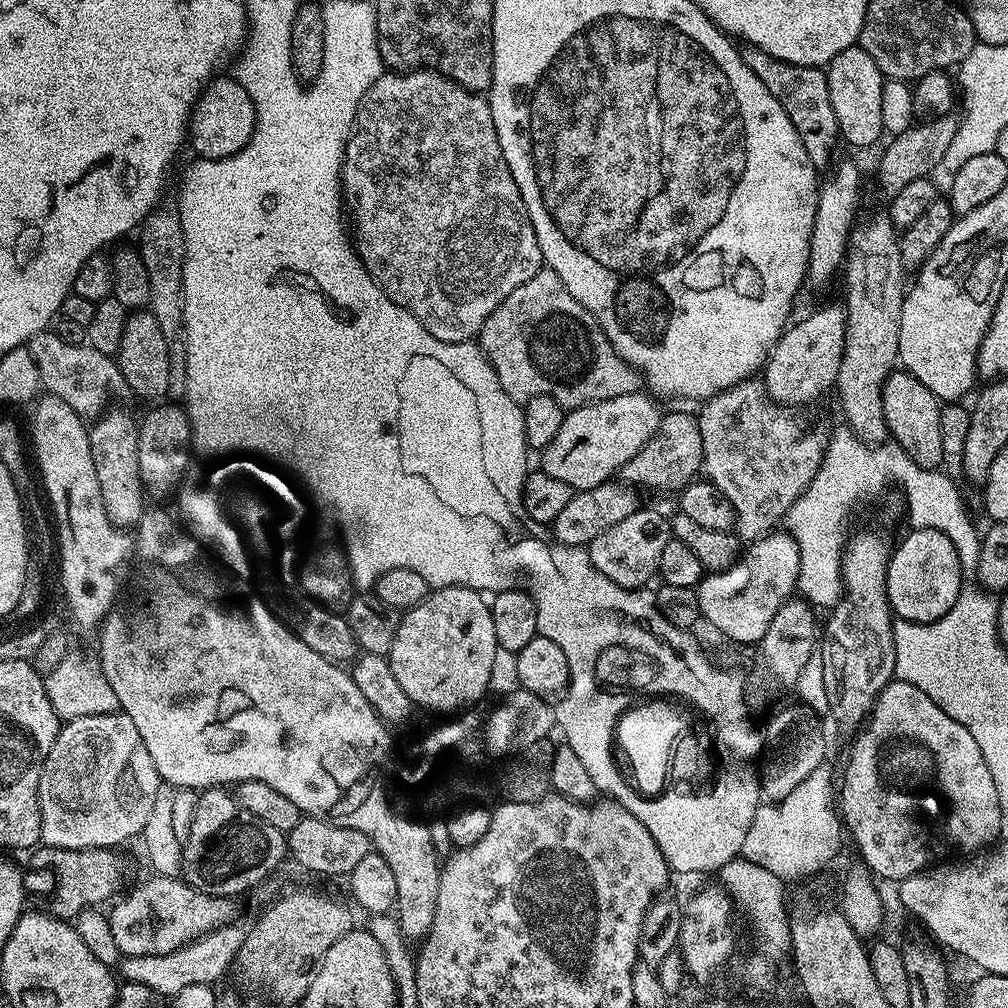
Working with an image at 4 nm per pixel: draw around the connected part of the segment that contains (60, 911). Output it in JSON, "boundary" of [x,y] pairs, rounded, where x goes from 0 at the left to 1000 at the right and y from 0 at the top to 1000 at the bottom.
{"boundary":[[[47,839],[37,840],[34,845],[37,859],[49,861],[53,871],[56,872],[56,882],[52,885],[52,894],[46,898],[47,904],[57,913],[71,915],[80,905],[103,899],[99,897],[106,898],[120,884],[118,883],[119,849],[117,846],[118,844],[109,841],[65,843]]]}

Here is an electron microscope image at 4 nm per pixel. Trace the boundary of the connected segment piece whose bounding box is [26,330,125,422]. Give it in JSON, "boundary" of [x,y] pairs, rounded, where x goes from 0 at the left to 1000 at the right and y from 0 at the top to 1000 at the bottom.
{"boundary":[[[45,327],[34,331],[26,344],[30,347],[30,355],[34,355],[34,363],[38,363],[41,386],[47,392],[62,395],[62,399],[85,419],[94,418],[108,404],[107,396],[124,384],[123,373],[114,356],[101,351],[101,347],[93,347],[85,339],[66,341],[58,335],[55,327]]]}

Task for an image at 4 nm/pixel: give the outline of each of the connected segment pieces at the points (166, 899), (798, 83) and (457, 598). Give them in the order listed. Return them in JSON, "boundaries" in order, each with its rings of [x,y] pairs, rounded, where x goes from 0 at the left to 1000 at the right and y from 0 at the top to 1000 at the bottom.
{"boundaries":[[[[174,869],[148,870],[128,889],[120,888],[106,906],[109,927],[117,935],[120,949],[167,947],[235,912],[233,892],[200,887]]],[[[739,47],[736,52],[740,65],[752,73],[756,85],[764,89],[772,97],[776,109],[788,121],[788,129],[792,129],[792,137],[796,145],[800,145],[800,153],[804,153],[804,161],[812,169],[824,168],[827,162],[825,150],[829,142],[834,142],[835,136],[831,117],[827,117],[827,105],[823,105],[821,92],[821,72],[816,66],[792,65],[784,62],[776,62],[776,58],[768,58],[755,48]]],[[[445,583],[426,586],[418,599],[400,608],[397,620],[391,629],[384,653],[395,673],[399,685],[409,693],[414,703],[426,702],[429,706],[452,706],[472,698],[484,687],[488,666],[492,663],[494,644],[490,633],[490,613],[485,596],[468,583]]]]}

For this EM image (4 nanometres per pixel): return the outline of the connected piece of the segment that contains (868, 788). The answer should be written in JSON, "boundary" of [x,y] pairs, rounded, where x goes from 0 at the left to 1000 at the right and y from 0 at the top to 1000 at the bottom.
{"boundary":[[[886,673],[881,680],[871,688],[865,705],[855,724],[848,727],[849,735],[841,742],[841,755],[837,758],[837,775],[831,778],[831,807],[836,814],[840,828],[845,828],[849,841],[853,844],[856,860],[865,866],[866,870],[874,874],[886,873],[892,875],[906,869],[909,865],[916,865],[926,855],[936,854],[938,851],[947,850],[949,847],[968,847],[981,839],[987,838],[993,832],[992,820],[994,819],[994,800],[990,800],[990,784],[986,780],[986,772],[982,768],[982,760],[978,760],[978,752],[974,752],[974,744],[970,736],[966,736],[962,724],[954,720],[954,716],[946,716],[927,692],[915,688],[911,681],[898,675]]]}

